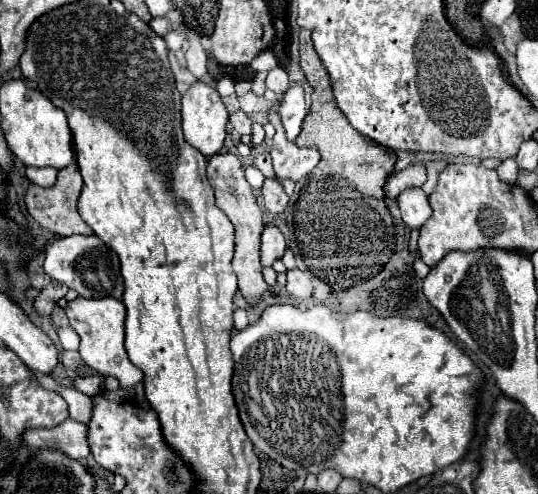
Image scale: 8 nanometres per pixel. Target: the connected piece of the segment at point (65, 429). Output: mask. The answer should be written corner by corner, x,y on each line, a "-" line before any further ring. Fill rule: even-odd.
67,418
65,422
61,422
55,428
47,428
47,430
31,428
25,432
23,440
29,448
59,450
75,460
83,460
89,456
87,424
81,424
71,418

